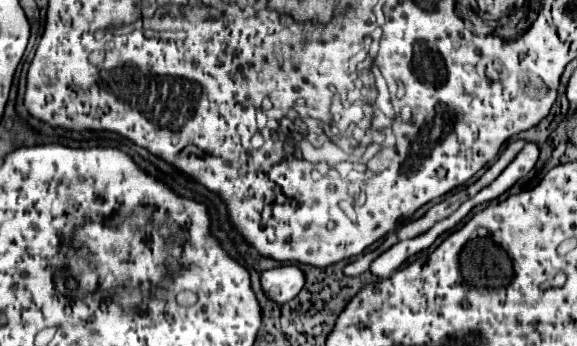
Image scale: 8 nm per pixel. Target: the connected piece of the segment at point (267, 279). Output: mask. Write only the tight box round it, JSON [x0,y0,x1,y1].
[262,264,304,304]

